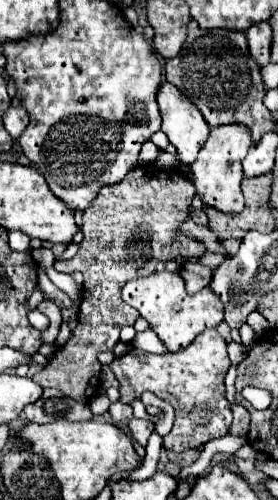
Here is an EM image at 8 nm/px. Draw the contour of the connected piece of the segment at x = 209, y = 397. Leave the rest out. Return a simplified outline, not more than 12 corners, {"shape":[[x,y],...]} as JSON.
{"shape":[[204,330],[182,352],[130,348],[110,364],[120,400],[154,392],[176,408],[164,448],[226,436],[226,340]]}

